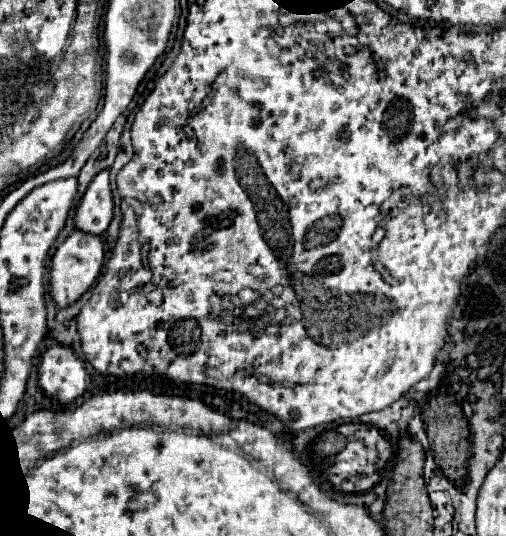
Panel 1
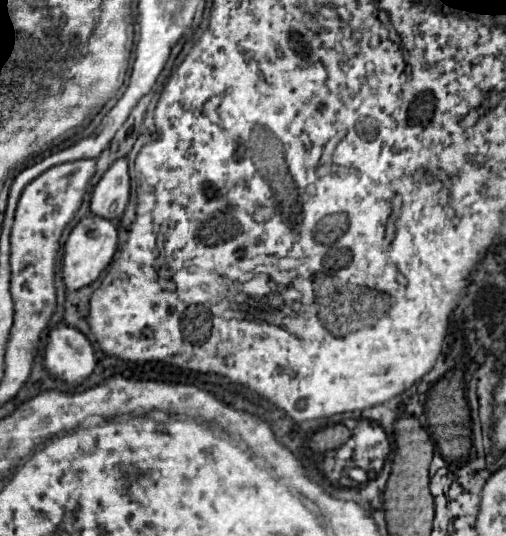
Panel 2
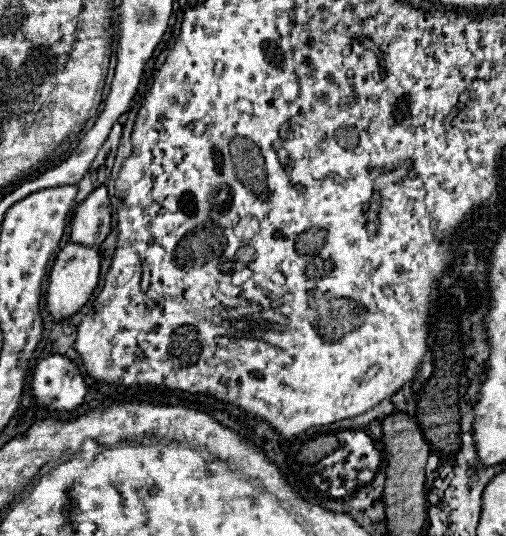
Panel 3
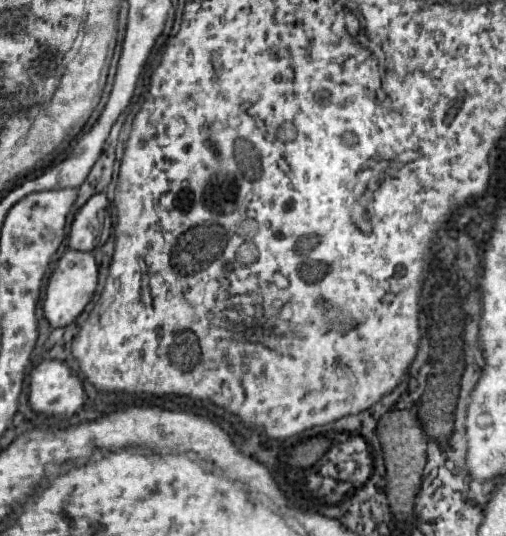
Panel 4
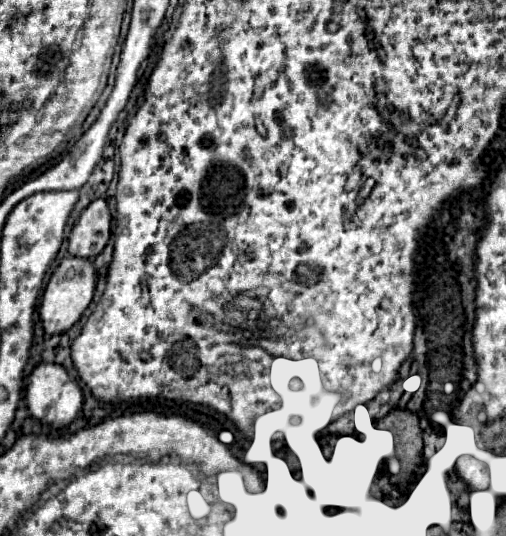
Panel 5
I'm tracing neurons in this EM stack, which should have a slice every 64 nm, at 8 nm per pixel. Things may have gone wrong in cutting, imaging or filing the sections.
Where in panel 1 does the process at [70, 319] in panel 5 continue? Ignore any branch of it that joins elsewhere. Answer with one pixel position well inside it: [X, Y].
[76, 264]

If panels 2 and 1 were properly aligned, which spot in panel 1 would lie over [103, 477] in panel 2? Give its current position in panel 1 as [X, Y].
[100, 498]

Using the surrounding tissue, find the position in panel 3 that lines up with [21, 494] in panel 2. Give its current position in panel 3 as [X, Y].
[20, 519]

